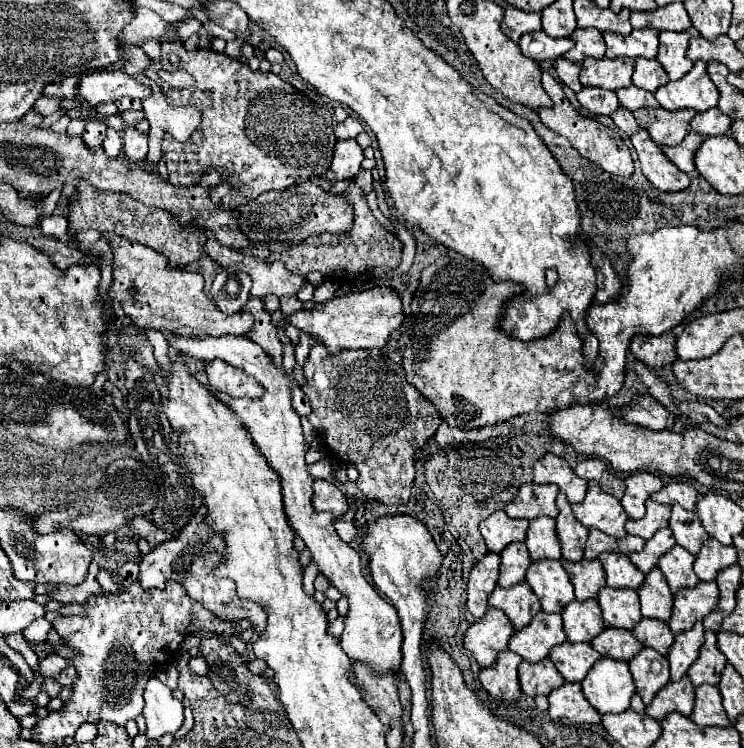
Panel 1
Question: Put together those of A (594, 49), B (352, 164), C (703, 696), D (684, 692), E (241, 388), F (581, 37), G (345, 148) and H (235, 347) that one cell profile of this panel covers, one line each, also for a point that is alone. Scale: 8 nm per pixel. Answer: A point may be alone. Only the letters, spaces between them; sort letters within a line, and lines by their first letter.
A F
B G
C
D
E
H

